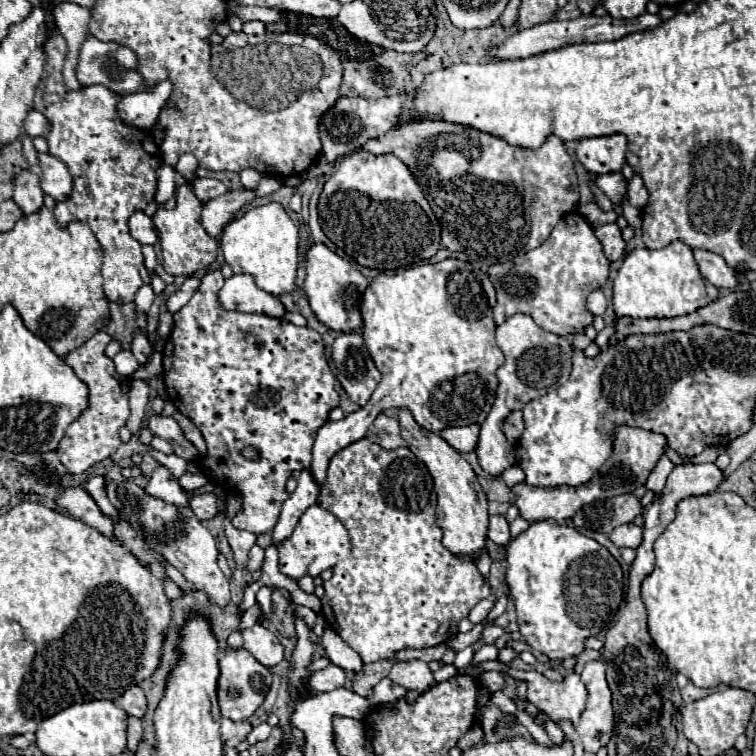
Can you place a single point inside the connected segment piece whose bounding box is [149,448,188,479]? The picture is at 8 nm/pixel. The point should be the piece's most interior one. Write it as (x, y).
(178, 466)

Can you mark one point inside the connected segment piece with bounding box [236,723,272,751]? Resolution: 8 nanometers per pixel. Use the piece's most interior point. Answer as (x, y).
(262, 732)

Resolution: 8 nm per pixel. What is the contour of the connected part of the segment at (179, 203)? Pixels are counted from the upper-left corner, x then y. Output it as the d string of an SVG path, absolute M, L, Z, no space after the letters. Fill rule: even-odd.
M182 185L176 191L176 207L172 211L158 209L152 217L160 245L162 245L162 261L164 269L170 275L192 275L200 269L206 269L216 259L216 239L208 237L206 231L200 225L200 211L202 203L196 199L196 195L190 191L190 185Z

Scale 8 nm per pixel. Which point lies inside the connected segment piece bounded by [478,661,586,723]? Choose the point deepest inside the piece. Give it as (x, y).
(565, 699)

